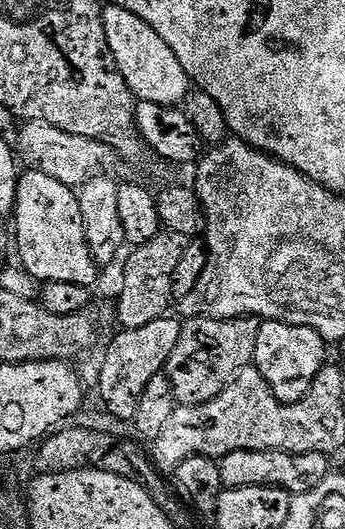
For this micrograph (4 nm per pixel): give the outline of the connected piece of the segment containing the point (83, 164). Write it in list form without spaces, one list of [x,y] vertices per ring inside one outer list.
[[[34,119],[26,120],[22,127],[23,129],[20,128],[17,133],[17,138],[19,137],[17,151],[22,162],[25,161],[26,166],[47,173],[49,177],[63,182],[68,187],[77,189],[89,178],[110,172],[109,169],[119,163],[117,152],[97,139],[67,133],[57,126]]]

